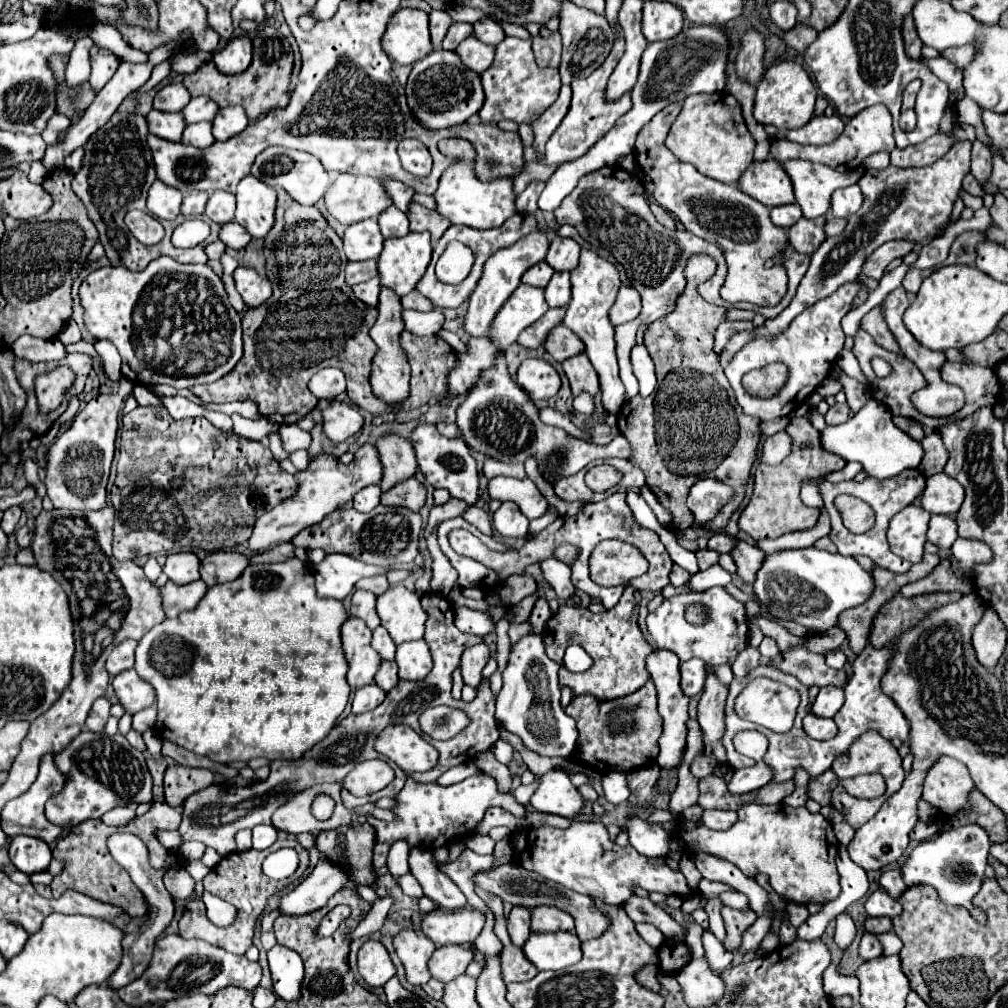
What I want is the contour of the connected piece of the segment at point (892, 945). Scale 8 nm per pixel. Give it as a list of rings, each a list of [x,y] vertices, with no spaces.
[[[895,932],[879,934],[877,938],[879,938],[879,942],[883,944],[883,954],[897,954],[897,952],[903,948],[903,942],[895,936]]]

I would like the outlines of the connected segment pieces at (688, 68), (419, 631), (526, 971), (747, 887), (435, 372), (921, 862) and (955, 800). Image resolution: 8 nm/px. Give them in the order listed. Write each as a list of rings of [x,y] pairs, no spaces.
[[[689,26],[671,40],[649,44],[641,58],[639,80],[631,90],[631,98],[633,98],[631,112],[621,116],[615,128],[611,128],[611,132],[607,132],[607,136],[603,136],[603,140],[599,140],[599,144],[595,144],[591,152],[587,152],[585,156],[573,162],[565,162],[555,170],[555,174],[547,180],[547,186],[539,198],[539,208],[543,212],[555,212],[561,206],[563,198],[575,188],[579,176],[587,172],[595,172],[603,166],[613,166],[619,156],[631,154],[635,148],[637,132],[659,110],[669,106],[669,102],[683,102],[685,96],[699,94],[699,92],[721,92],[725,88],[725,76],[723,76],[725,66],[727,66],[727,34],[719,28]]]
[[[403,584],[389,586],[377,598],[377,614],[395,644],[423,638],[427,614],[419,604],[419,596]]]
[[[475,888],[477,896],[485,900],[485,904],[491,908],[493,916],[495,916],[495,936],[501,940],[503,950],[501,950],[501,974],[505,984],[509,982],[527,982],[537,974],[537,968],[533,964],[529,964],[529,960],[523,956],[521,948],[517,948],[515,944],[511,944],[509,932],[507,932],[507,920],[503,916],[503,900],[499,900],[499,896],[489,894],[481,888]]]
[[[695,850],[695,864],[697,864],[699,872],[703,874],[703,878],[723,882],[723,884],[743,892],[749,898],[753,912],[765,914],[767,910],[771,910],[767,906],[767,892],[751,876],[743,874],[735,864],[721,860],[721,858],[717,858],[709,852],[703,852],[703,850]]]
[[[403,332],[403,350],[407,352],[407,360],[411,366],[411,394],[399,408],[403,408],[403,410],[417,408],[417,406],[427,404],[431,398],[441,400],[443,392],[447,388],[447,372],[457,362],[453,348],[447,342],[443,342],[439,336],[417,338],[417,336],[411,336],[409,332]]]
[[[965,824],[965,826],[959,826],[959,828],[951,828],[947,832],[941,832],[937,834],[935,838],[927,840],[927,842],[921,842],[909,856],[909,860],[903,864],[901,872],[903,872],[903,880],[907,886],[915,886],[915,884],[931,884],[937,892],[939,892],[939,898],[947,904],[955,904],[955,906],[965,906],[969,908],[971,906],[971,898],[975,896],[975,892],[979,890],[981,886],[981,880],[983,880],[983,872],[985,872],[985,860],[987,860],[987,850],[989,850],[989,836],[987,836],[987,830],[977,826],[977,824]]]
[[[947,756],[935,762],[923,786],[923,800],[935,808],[937,818],[957,816],[969,804],[969,792],[975,788],[967,766]]]

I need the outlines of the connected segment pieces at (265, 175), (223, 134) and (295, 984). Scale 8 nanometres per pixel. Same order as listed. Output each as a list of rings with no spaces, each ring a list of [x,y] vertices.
[[[271,146],[271,148],[265,148],[255,164],[251,166],[251,176],[259,178],[261,182],[269,184],[269,186],[279,186],[283,190],[287,190],[287,194],[297,200],[299,204],[305,204],[305,206],[311,206],[315,204],[329,188],[329,174],[325,172],[325,168],[321,166],[321,162],[307,154],[307,152],[299,152],[299,150],[291,150],[291,148],[283,148],[283,146]]]
[[[239,106],[221,108],[213,120],[213,136],[217,140],[227,140],[227,138],[243,132],[243,128],[247,124],[249,124],[249,120],[247,120],[247,114],[243,112],[243,108],[239,108]]]
[[[275,944],[267,952],[269,970],[273,978],[273,990],[283,1000],[299,998],[299,984],[303,980],[303,960],[301,956],[281,944]]]

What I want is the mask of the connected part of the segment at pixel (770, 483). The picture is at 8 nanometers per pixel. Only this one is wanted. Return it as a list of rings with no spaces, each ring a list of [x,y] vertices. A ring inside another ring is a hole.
[[[793,418],[785,430],[793,438],[791,454],[783,462],[779,462],[777,466],[771,466],[771,464],[757,466],[753,496],[739,516],[739,528],[743,532],[747,532],[753,540],[779,538],[785,532],[813,528],[817,524],[819,510],[807,508],[801,502],[799,490],[801,490],[803,480],[805,478],[821,478],[821,476],[835,472],[835,470],[841,470],[845,466],[845,460],[841,456],[835,456],[835,454],[825,452],[821,448],[819,432],[809,424],[807,418]]]

